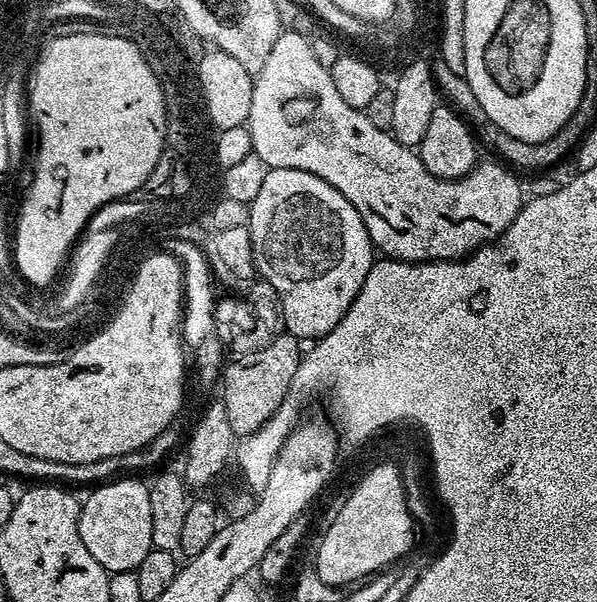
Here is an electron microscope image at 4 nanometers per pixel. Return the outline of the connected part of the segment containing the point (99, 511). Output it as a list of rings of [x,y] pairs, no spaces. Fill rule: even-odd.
[[[114,479],[109,483],[99,484],[97,487],[89,490],[90,498],[81,502],[82,514],[80,515],[80,539],[84,539],[84,547],[88,547],[88,551],[92,551],[92,559],[96,559],[96,563],[100,563],[105,567],[107,573],[128,573],[137,570],[140,563],[144,563],[144,555],[148,555],[154,548],[152,541],[152,504],[149,502],[150,490],[144,484],[134,481],[138,479]]]

